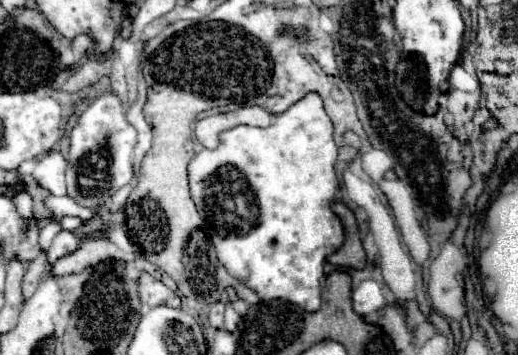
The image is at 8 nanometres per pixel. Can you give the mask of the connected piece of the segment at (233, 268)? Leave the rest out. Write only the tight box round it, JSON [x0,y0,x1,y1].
[188,93,344,311]

